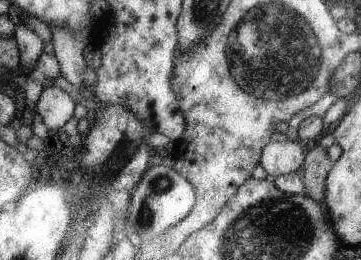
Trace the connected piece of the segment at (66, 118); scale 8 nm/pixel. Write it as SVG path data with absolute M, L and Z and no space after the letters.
M48 83L35 106L35 112L42 117L48 130L58 130L65 126L74 116L76 102L62 88Z

